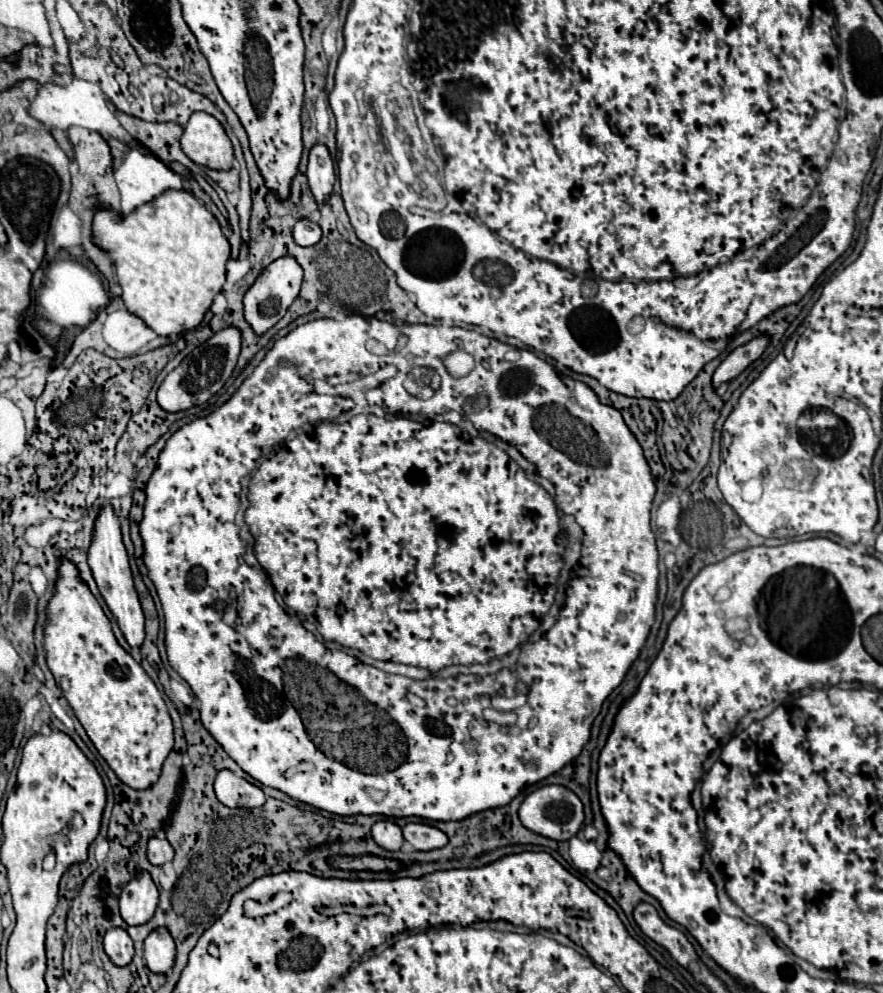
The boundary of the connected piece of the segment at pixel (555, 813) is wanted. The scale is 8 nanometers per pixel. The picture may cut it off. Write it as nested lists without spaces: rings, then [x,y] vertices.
[[[549,784],[549,786],[541,786],[535,792],[531,792],[521,808],[519,808],[519,820],[523,822],[523,826],[535,834],[541,834],[545,838],[551,840],[569,840],[577,834],[577,830],[583,824],[583,804],[581,800],[565,786],[557,786],[557,784]]]

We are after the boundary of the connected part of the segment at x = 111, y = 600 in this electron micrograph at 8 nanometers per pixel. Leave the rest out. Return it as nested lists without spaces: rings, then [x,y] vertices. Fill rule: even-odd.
[[[111,506],[101,508],[99,518],[95,520],[95,532],[93,532],[93,542],[89,548],[89,566],[93,572],[93,578],[97,582],[97,588],[107,604],[107,608],[111,610],[111,614],[117,618],[117,624],[125,636],[125,640],[129,642],[129,646],[133,650],[141,648],[143,640],[145,640],[145,616],[139,604],[139,596],[135,592],[133,586],[133,576],[131,576],[131,568],[129,568],[129,560],[127,560],[127,550],[123,546],[121,540],[121,528],[119,528],[119,520],[113,512]]]

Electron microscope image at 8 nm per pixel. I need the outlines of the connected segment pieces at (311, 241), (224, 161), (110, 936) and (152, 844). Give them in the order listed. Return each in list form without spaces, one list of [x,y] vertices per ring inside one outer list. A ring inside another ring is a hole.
[[[299,220],[295,224],[295,230],[293,230],[293,238],[299,246],[303,248],[309,248],[309,246],[315,246],[319,240],[321,240],[321,228],[317,224],[313,224],[311,220]]]
[[[195,112],[181,136],[183,152],[199,166],[211,170],[233,168],[233,146],[223,126],[205,112]]]
[[[113,928],[105,934],[103,940],[105,954],[111,958],[115,966],[127,966],[133,960],[133,940],[123,928]]]
[[[151,838],[147,846],[147,856],[153,866],[163,866],[173,860],[173,848],[165,838]]]

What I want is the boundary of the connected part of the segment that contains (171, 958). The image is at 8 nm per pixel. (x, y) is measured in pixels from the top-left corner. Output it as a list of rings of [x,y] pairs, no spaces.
[[[165,928],[153,930],[145,938],[145,964],[155,974],[167,974],[175,962],[175,942]]]

